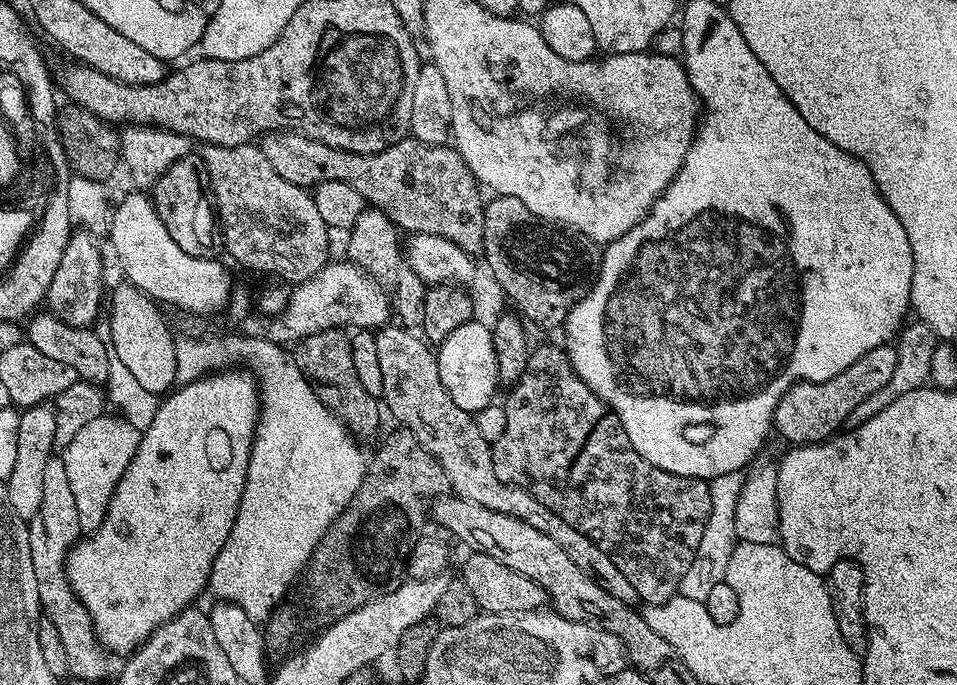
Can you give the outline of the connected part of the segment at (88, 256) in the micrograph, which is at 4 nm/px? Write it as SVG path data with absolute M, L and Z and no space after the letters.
M83 230L73 231L72 240L66 246L66 254L62 254L62 262L54 273L54 279L50 281L50 290L46 297L47 311L70 326L86 328L95 325L97 323L96 315L100 312L100 299L103 296L105 299L106 296L106 288L104 292L104 260L100 257L100 248L96 244L99 244L97 237L92 233Z

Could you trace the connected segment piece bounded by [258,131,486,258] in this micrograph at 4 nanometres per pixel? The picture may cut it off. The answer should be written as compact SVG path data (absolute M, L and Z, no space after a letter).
M266 132L259 137L258 147L262 150L262 154L266 154L266 158L270 161L270 166L274 166L277 174L282 174L282 178L286 178L286 182L294 182L300 188L311 189L313 186L322 182L346 182L346 186L354 186L354 190L358 190L358 194L362 194L362 198L369 205L380 208L388 213L390 219L395 222L397 229L403 230L405 233L421 232L422 234L438 234L438 238L446 238L450 242L454 242L454 246L458 246L462 250L466 250L466 254L476 258L484 251L484 205L485 197L480 197L482 193L481 185L470 169L466 166L466 162L460 153L452 146L441 146L439 144L423 144L411 138L399 140L397 144L392 144L389 148L383 148L381 152L347 152L341 148L334 146L326 146L326 142L318 142L314 138L302 135L301 132Z

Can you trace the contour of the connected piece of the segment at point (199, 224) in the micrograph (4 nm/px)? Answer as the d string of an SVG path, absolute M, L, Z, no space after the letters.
M186 155L160 176L158 183L151 189L150 199L156 206L156 217L164 223L166 230L170 230L170 238L174 238L174 242L178 242L186 254L211 257L216 244L218 248L218 224L211 215L207 216L210 200L202 183L205 176L203 155Z

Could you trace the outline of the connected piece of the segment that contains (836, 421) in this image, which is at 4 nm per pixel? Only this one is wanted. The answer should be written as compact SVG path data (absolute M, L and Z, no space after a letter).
M891 343L878 346L870 350L870 354L862 354L858 362L846 366L842 374L834 374L834 378L826 378L826 382L810 382L802 380L793 383L792 387L782 394L778 406L774 410L775 435L789 440L792 446L802 444L823 444L825 440L831 440L845 427L849 414L854 406L866 402L870 394L878 394L890 378L894 378L896 369L896 349Z

